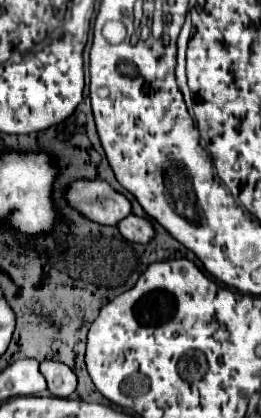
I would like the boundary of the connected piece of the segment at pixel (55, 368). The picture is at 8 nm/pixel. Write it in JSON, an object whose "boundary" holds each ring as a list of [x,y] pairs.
{"boundary":[[[42,361],[40,373],[48,383],[48,391],[56,397],[70,397],[76,389],[76,375],[60,361]]]}

